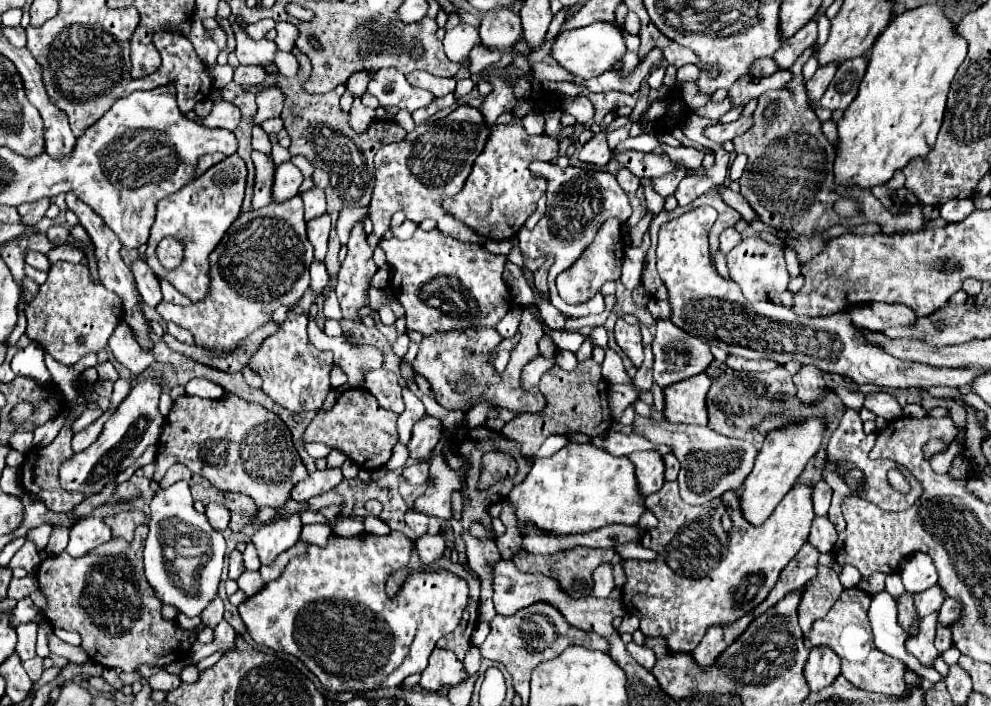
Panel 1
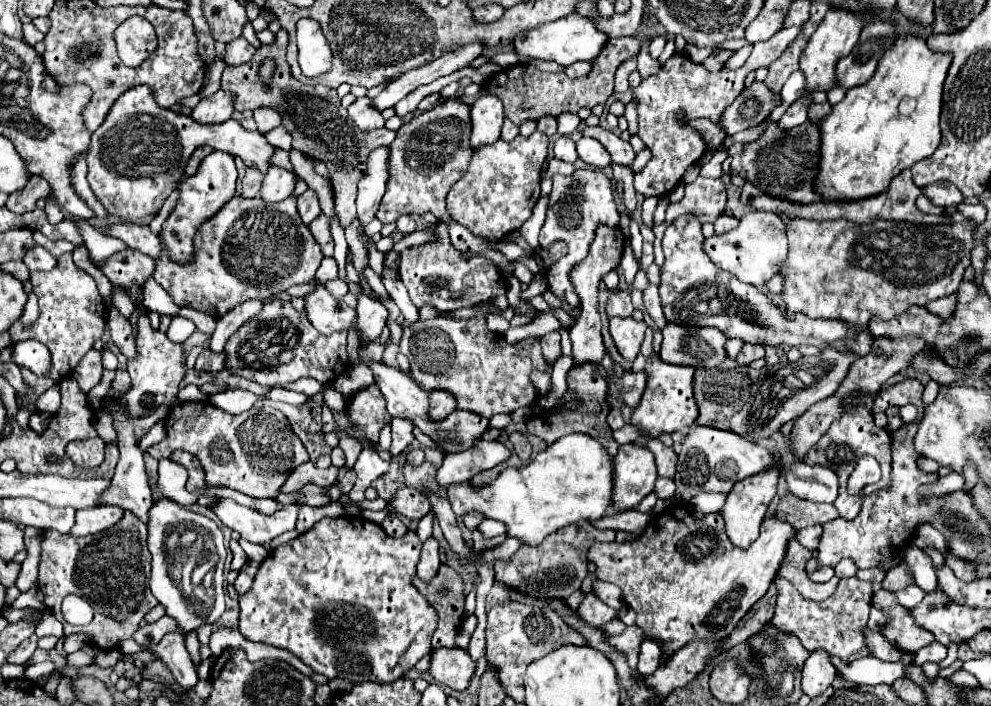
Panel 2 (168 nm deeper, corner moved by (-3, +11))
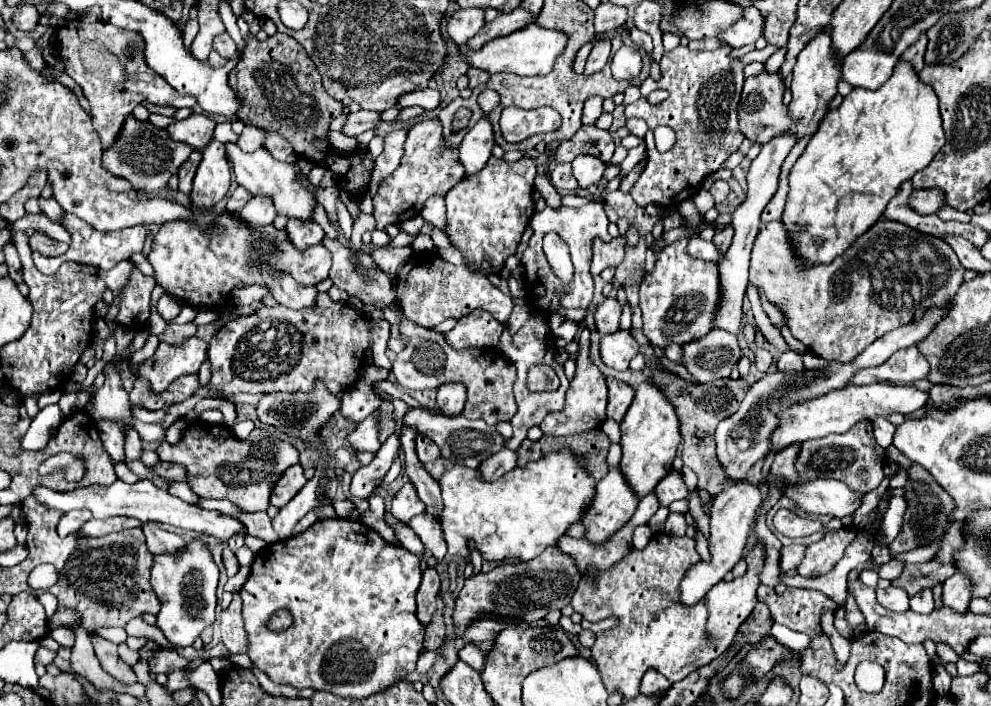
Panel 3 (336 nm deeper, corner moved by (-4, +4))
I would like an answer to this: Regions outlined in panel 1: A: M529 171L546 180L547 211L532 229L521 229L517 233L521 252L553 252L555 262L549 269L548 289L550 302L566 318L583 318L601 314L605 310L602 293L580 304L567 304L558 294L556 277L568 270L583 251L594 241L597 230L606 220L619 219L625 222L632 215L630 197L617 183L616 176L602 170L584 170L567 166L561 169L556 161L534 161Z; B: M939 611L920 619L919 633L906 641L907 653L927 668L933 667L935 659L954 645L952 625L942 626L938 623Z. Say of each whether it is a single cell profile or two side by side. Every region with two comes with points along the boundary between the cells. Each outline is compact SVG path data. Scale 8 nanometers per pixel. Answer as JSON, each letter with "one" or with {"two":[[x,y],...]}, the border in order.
{"A":"one","B":{"two":[[938,623],[935,627],[933,645],[939,654]]}}

